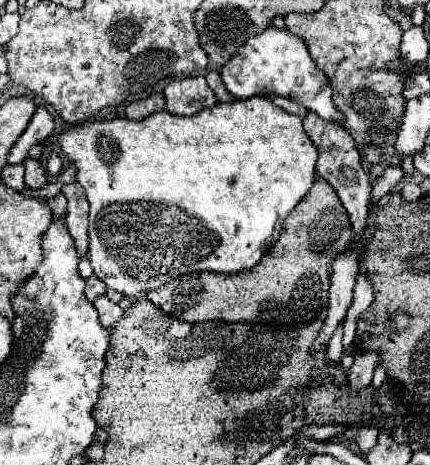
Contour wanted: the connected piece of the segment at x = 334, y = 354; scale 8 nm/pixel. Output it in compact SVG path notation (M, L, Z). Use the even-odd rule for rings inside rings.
M342 328L334 332L334 338L330 338L328 348L326 348L326 364L328 366L338 366L338 360L342 356Z

